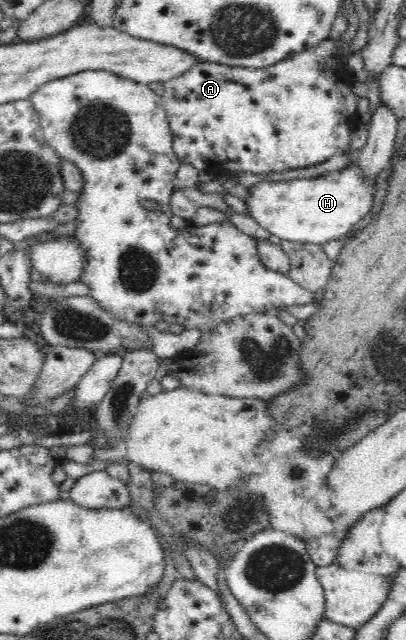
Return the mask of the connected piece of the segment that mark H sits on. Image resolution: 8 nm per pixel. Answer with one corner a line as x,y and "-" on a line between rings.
356,162
342,171
331,171
313,179
263,180
253,188
245,203
249,216
263,229
281,240
317,245
347,236
353,226
371,212
376,193
375,182
364,177

